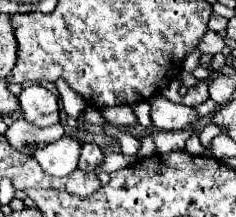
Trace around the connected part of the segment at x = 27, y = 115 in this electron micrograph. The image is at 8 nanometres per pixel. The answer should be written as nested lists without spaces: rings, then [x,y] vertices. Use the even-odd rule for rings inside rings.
[[[39,84],[27,86],[19,94],[19,102],[21,102],[21,118],[23,120],[37,124],[39,128],[53,126],[59,122],[57,98],[43,86],[39,86]]]

